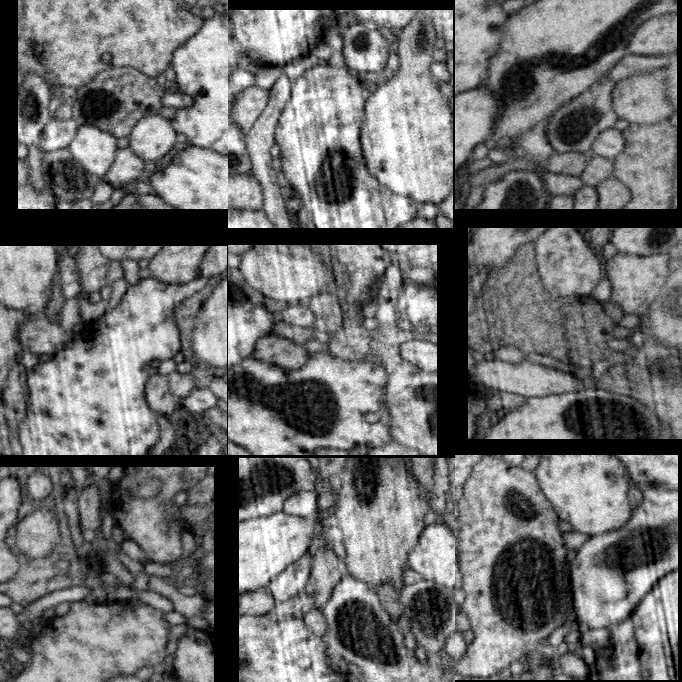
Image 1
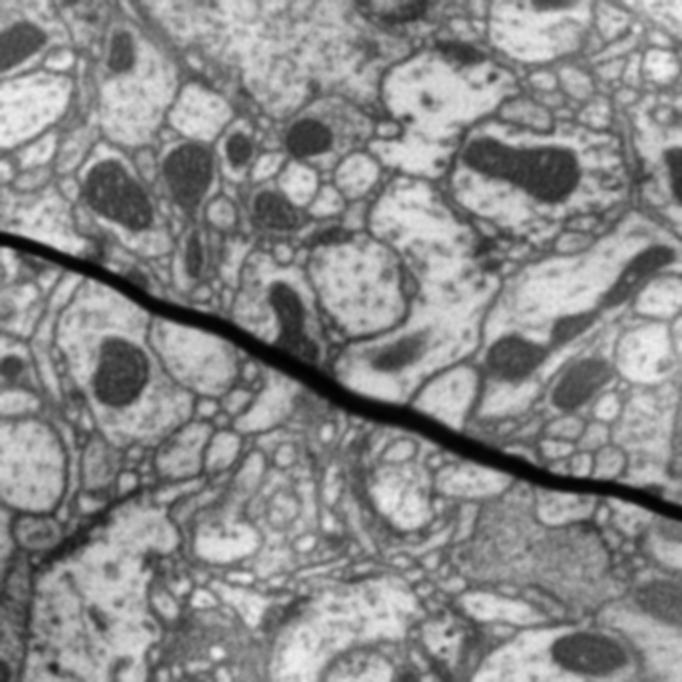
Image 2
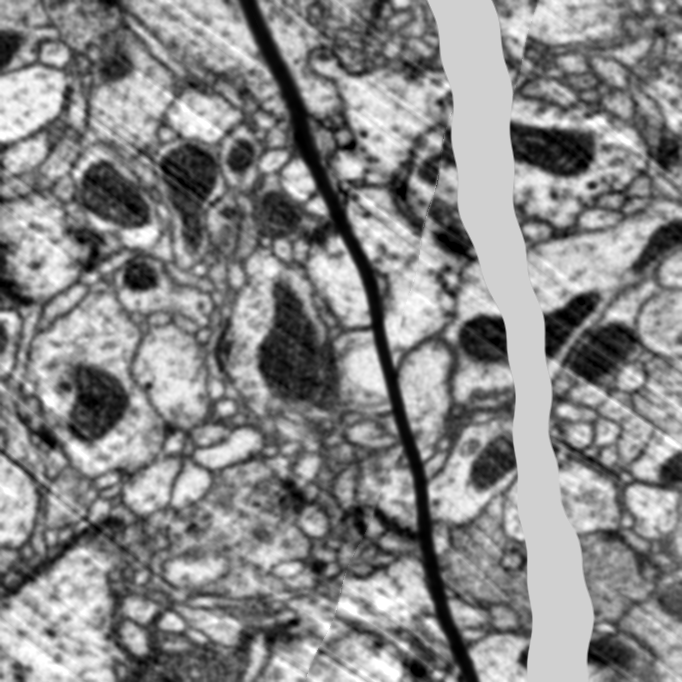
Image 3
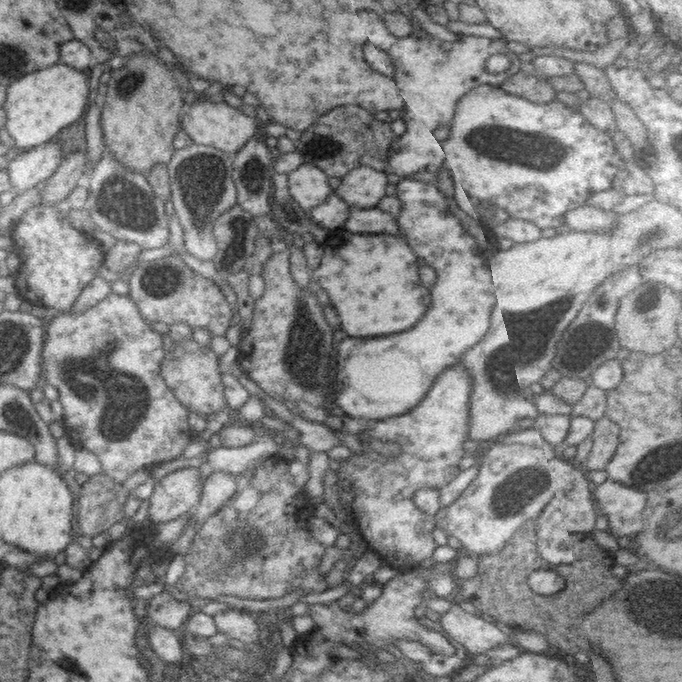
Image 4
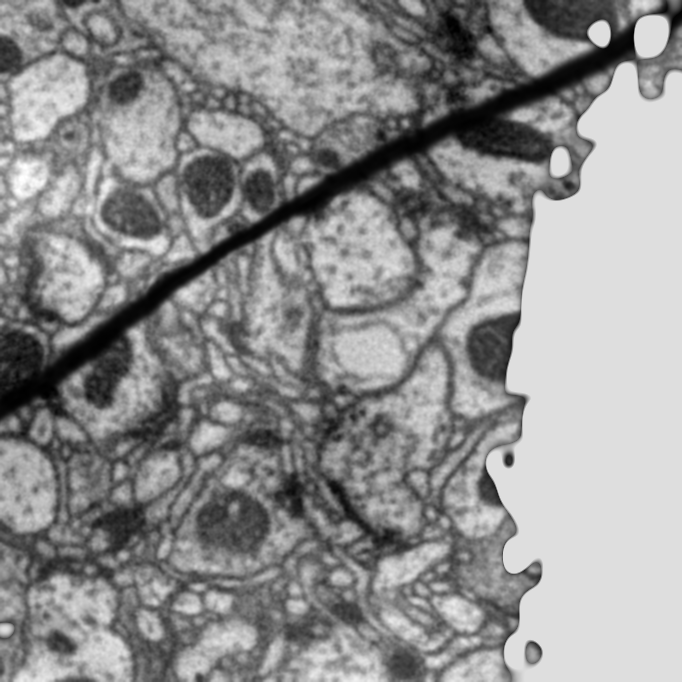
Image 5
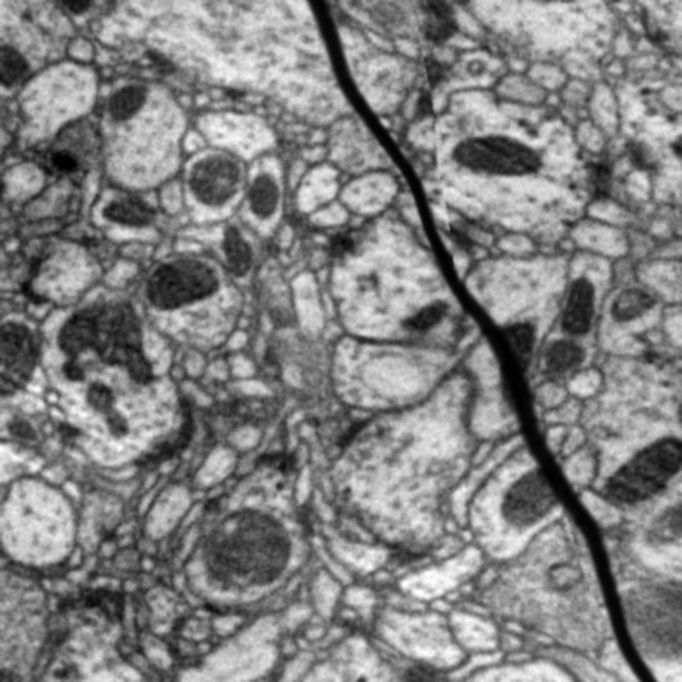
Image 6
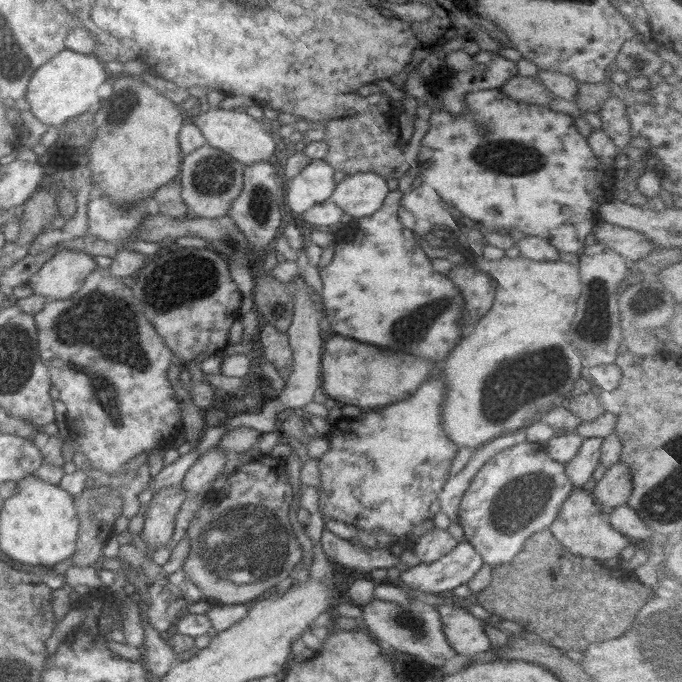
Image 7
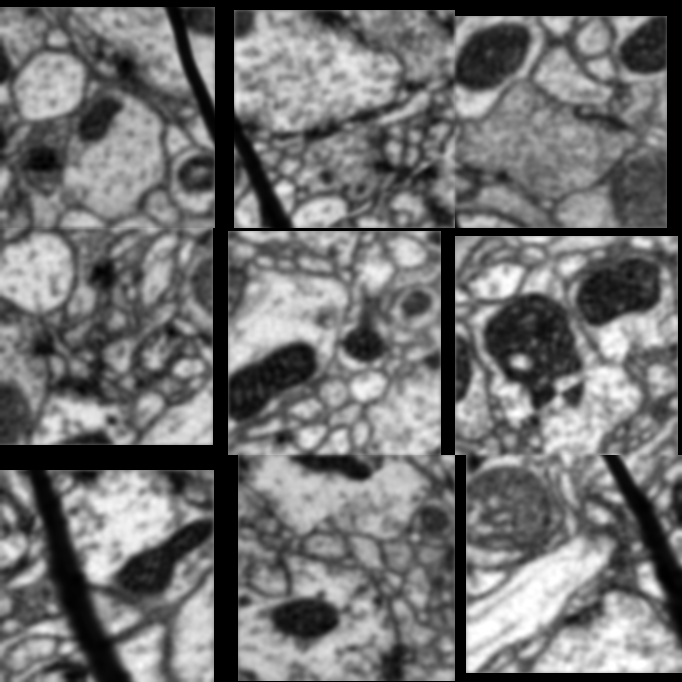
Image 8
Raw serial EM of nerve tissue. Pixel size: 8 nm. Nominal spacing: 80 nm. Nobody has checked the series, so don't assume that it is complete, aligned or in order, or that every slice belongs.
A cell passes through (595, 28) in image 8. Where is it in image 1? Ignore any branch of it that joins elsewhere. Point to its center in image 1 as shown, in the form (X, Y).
(613, 195)

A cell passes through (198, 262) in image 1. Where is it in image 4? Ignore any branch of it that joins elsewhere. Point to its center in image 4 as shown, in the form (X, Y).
(173, 495)

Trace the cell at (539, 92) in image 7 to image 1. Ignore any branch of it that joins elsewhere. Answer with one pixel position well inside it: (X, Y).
(282, 354)

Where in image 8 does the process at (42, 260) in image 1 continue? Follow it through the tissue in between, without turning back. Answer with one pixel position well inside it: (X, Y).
(35, 274)

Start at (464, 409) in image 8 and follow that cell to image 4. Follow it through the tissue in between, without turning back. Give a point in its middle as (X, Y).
(6, 350)

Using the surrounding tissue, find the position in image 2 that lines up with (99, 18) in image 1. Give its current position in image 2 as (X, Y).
(306, 45)

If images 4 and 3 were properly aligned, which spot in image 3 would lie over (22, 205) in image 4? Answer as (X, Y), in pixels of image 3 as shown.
(7, 203)

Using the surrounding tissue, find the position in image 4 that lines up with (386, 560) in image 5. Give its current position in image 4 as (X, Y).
(395, 581)

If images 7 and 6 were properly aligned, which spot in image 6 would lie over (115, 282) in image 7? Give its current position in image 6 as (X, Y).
(117, 286)

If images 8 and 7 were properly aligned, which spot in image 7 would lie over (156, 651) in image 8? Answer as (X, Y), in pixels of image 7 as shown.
(425, 414)

